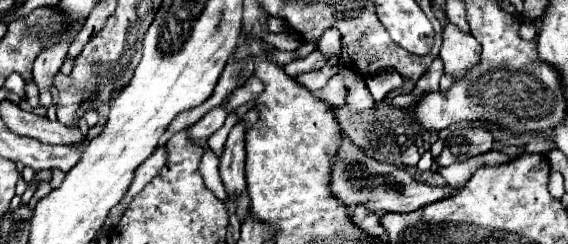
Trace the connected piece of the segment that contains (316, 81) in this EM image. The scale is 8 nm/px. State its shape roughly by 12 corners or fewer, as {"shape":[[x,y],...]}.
{"shape":[[326,62],[314,72],[296,74],[298,84],[310,92],[320,90],[338,66]]}

